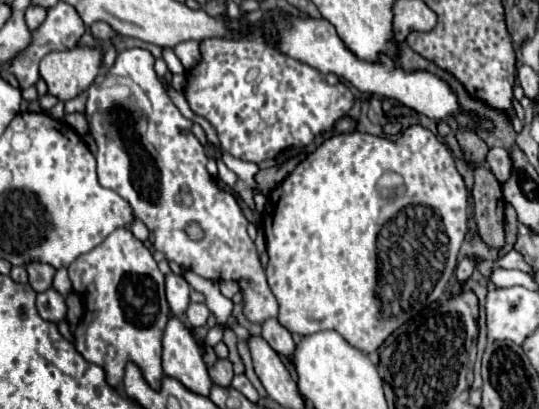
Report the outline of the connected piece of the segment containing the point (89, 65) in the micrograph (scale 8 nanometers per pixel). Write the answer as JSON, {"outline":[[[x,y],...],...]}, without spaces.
{"outline":[[[77,44],[71,50],[49,52],[41,60],[41,78],[47,82],[49,94],[65,102],[87,90],[101,68],[103,50]]]}

